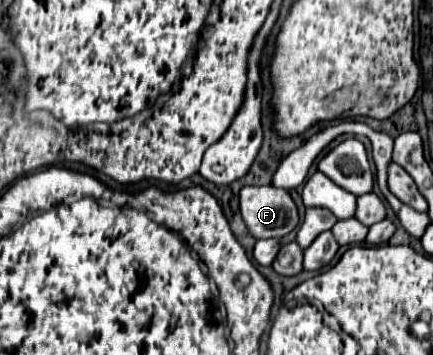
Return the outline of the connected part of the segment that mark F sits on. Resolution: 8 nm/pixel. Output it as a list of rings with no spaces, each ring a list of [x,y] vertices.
[[[244,187],[240,191],[240,213],[254,239],[284,237],[298,225],[298,209],[286,189]]]

